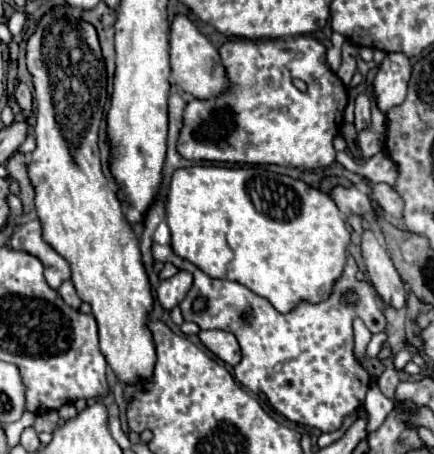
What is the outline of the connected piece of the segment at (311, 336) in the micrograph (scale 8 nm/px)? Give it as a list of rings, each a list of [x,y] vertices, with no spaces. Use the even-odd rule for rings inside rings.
[[[154,243],[152,253],[156,261],[170,261],[180,271],[194,275],[192,287],[180,303],[184,321],[194,321],[200,329],[222,329],[234,333],[242,349],[242,361],[234,367],[234,377],[252,393],[264,393],[270,405],[288,421],[328,433],[340,429],[342,419],[364,403],[370,375],[354,357],[352,319],[360,317],[372,333],[380,333],[386,329],[386,317],[378,307],[372,285],[356,279],[358,267],[350,253],[346,255],[344,273],[334,283],[330,297],[320,303],[302,301],[290,313],[276,311],[268,299],[252,293],[236,281],[208,277],[190,261],[174,255],[170,245]],[[348,289],[358,293],[356,305],[340,303],[340,295]],[[198,295],[208,299],[208,307],[202,313],[192,313],[190,305]],[[246,309],[250,309],[252,315],[248,323],[240,319]]]

